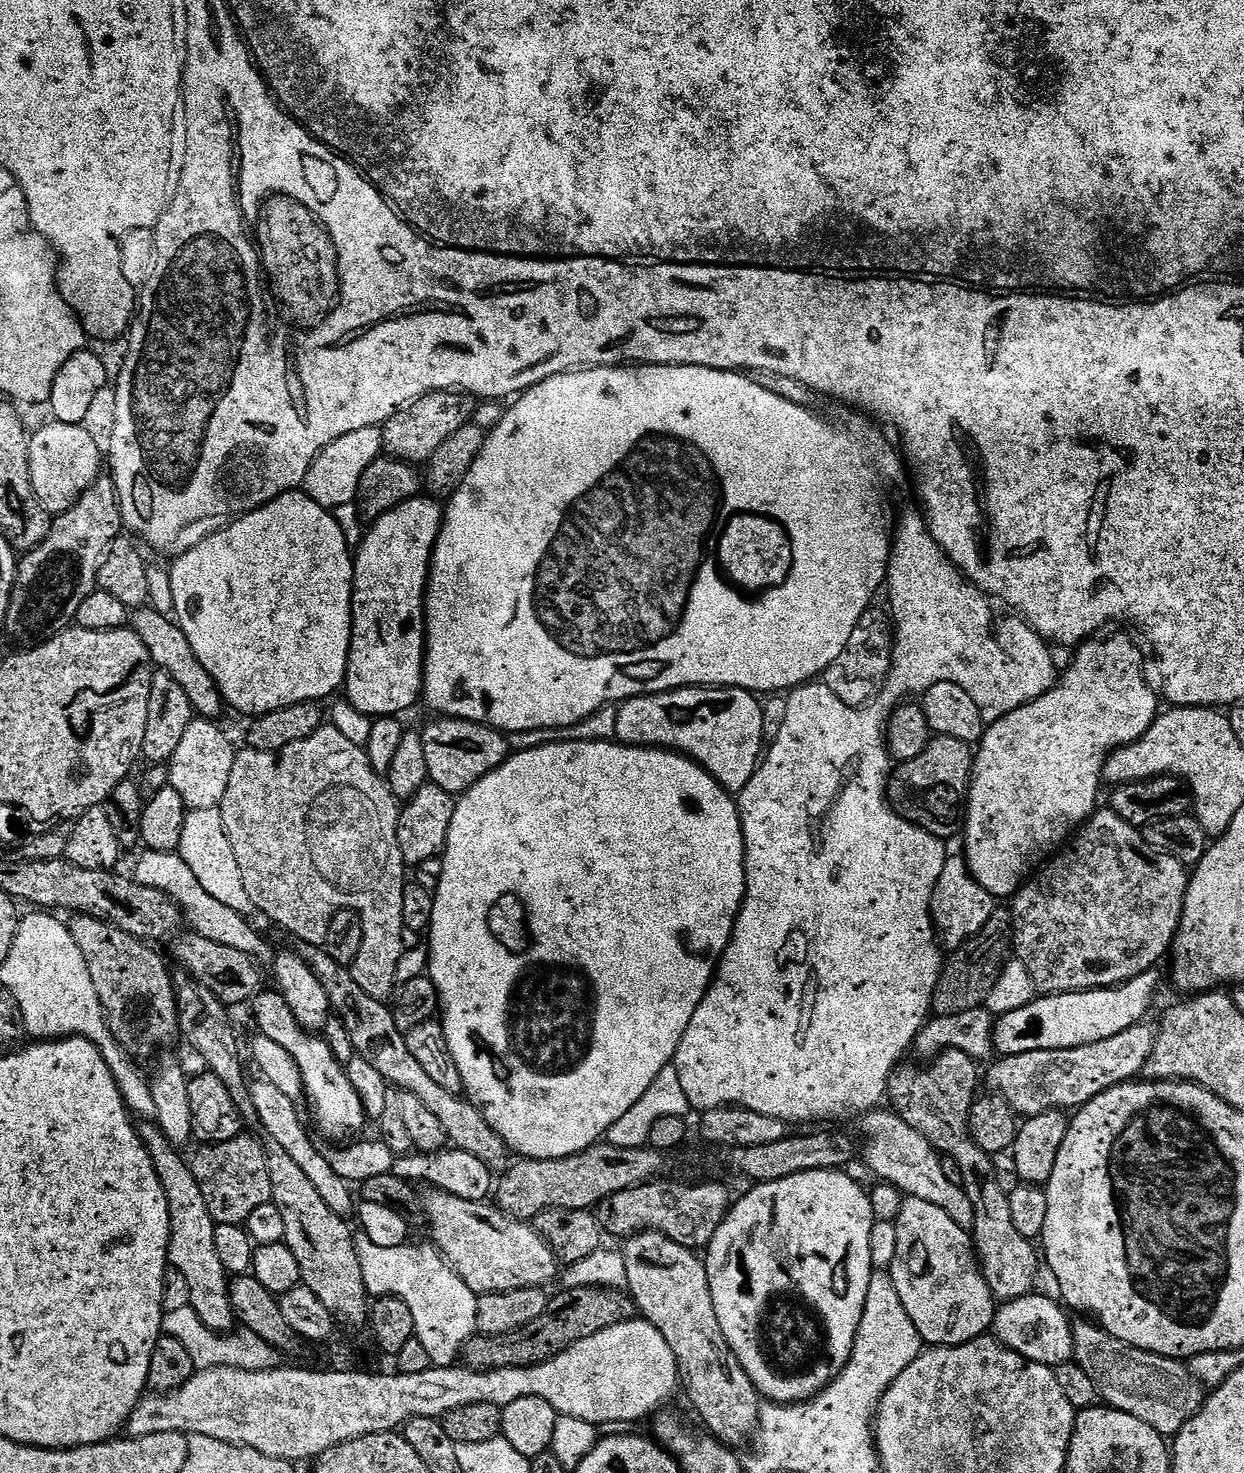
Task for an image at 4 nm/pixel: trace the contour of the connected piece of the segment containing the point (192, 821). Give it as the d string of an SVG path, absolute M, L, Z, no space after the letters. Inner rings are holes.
M207 808L189 811L186 826L182 826L182 842L178 855L184 859L186 866L198 877L198 883L212 895L216 901L238 910L238 914L251 917L256 912L254 902L250 902L250 893L242 883L242 873L238 871L238 862L234 858L234 846L226 838L226 826L222 826L222 814L219 808Z

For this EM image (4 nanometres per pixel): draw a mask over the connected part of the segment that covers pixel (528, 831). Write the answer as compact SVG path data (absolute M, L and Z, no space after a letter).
M591 740L590 742L543 742L537 748L528 748L525 752L513 751L508 761L498 770L486 774L482 782L474 785L469 792L456 801L454 822L450 822L448 844L444 847L442 859L444 865L434 884L434 918L426 929L426 945L428 948L428 964L426 974L434 982L438 997L438 1012L442 1017L444 1033L450 1046L454 1062L458 1066L458 1074L462 1074L464 1096L471 1100L483 1112L492 1129L508 1143L517 1157L529 1160L545 1160L546 1158L566 1158L578 1154L593 1144L603 1141L608 1135L610 1126L650 1090L650 1082L662 1074L665 1066L676 1059L678 1042L682 1042L682 1034L690 1026L690 1018L694 1018L694 1010L702 1002L702 998L712 985L712 977L716 975L716 965L724 957L726 946L732 941L732 931L740 913L740 907L746 894L746 850L742 834L742 818L737 797L726 791L721 784L690 757L680 752L671 752L668 748L650 748L639 744L621 744L616 740Z

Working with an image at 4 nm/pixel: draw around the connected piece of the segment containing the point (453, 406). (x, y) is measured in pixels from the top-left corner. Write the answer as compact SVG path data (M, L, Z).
M437 390L420 395L417 400L408 401L405 408L388 419L386 425L386 452L398 460L417 466L427 465L428 459L457 430L462 430L472 419L477 401L468 393L459 390Z

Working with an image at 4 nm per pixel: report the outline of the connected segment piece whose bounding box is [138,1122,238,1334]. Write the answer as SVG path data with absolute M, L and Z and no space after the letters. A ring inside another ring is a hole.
M141 1123L138 1131L144 1140L144 1147L152 1155L152 1161L156 1164L158 1176L170 1202L172 1233L168 1247L168 1263L175 1271L181 1272L189 1283L190 1307L194 1314L198 1314L198 1318L202 1318L202 1322L210 1330L221 1334L231 1333L237 1327L238 1319L231 1306L230 1275L218 1256L215 1242L217 1225L214 1218L210 1218L210 1210L206 1210L206 1198L202 1198L198 1178L194 1178L191 1163L176 1153L179 1152L177 1145L167 1140L155 1123Z

